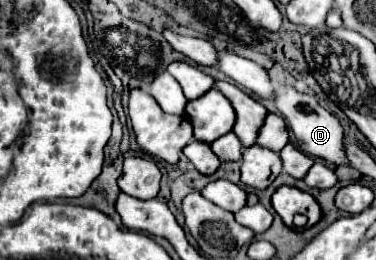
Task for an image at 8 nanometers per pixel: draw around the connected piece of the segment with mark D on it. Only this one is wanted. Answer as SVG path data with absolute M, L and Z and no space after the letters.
M283 84L283 86L279 86L275 90L273 102L275 102L277 110L283 114L283 118L287 120L289 128L293 130L293 134L297 138L299 148L305 154L309 154L313 158L321 158L325 162L333 162L333 164L347 164L347 156L345 156L345 150L343 150L343 146L345 146L343 128L341 128L339 120L331 112L327 112L325 108L319 106L315 96L297 92L293 86Z

